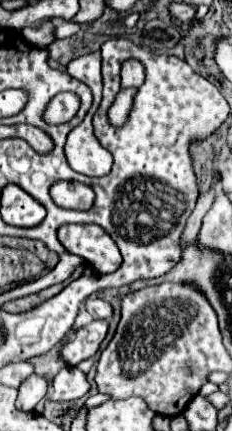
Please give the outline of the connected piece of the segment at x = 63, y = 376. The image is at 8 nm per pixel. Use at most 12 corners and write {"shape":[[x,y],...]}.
{"shape":[[63,367],[47,401],[75,401],[91,391],[87,375]]}

